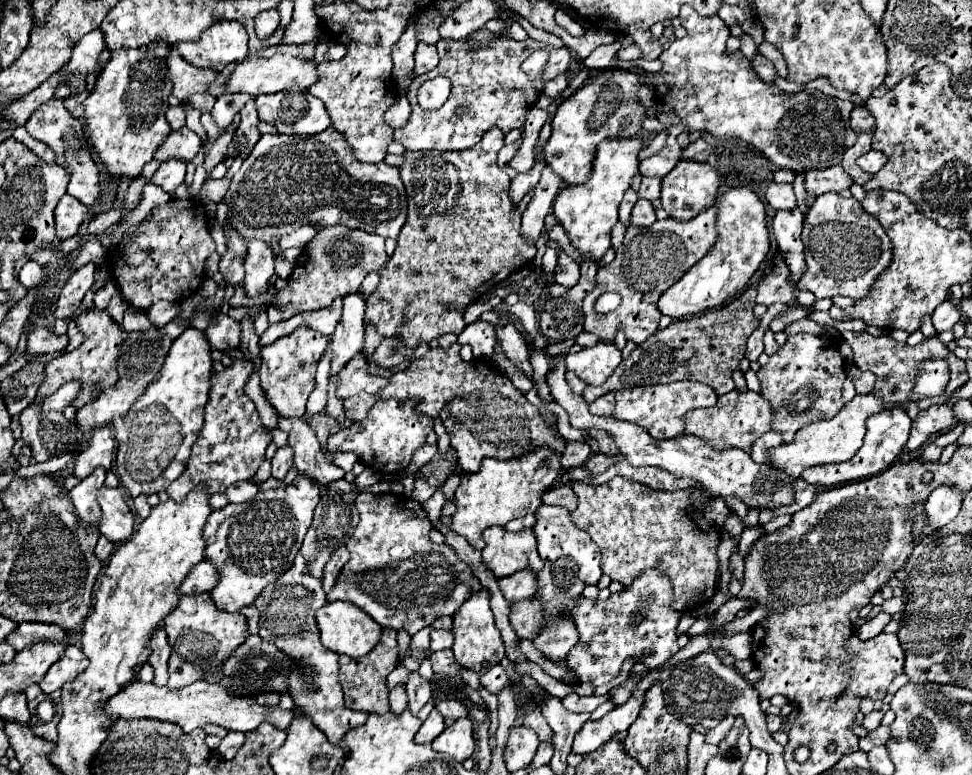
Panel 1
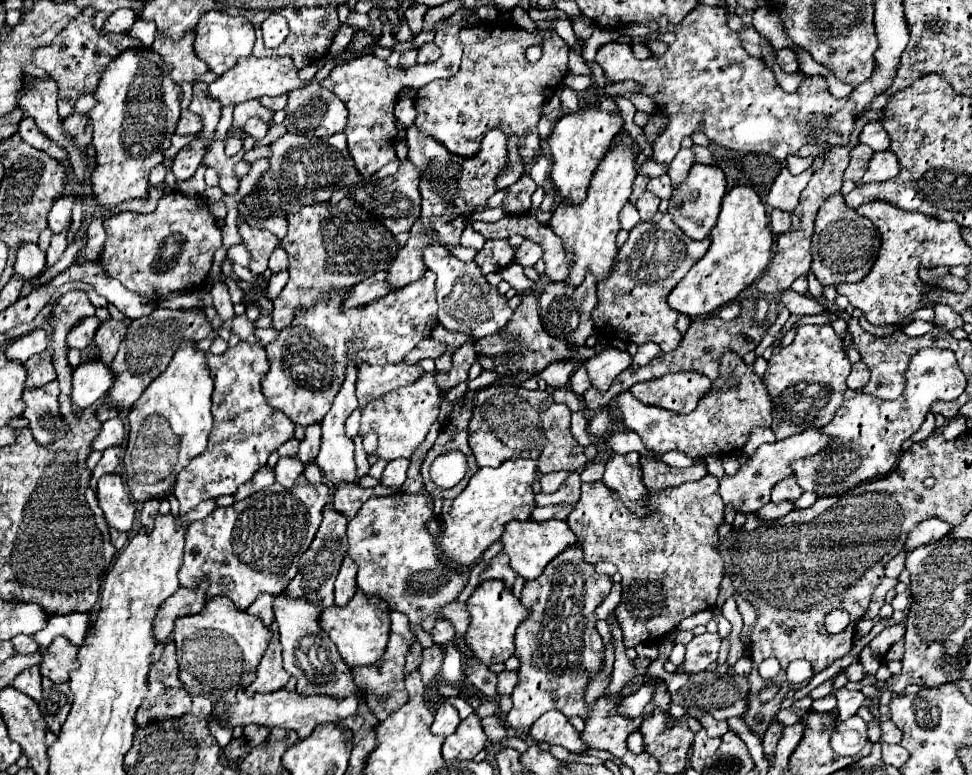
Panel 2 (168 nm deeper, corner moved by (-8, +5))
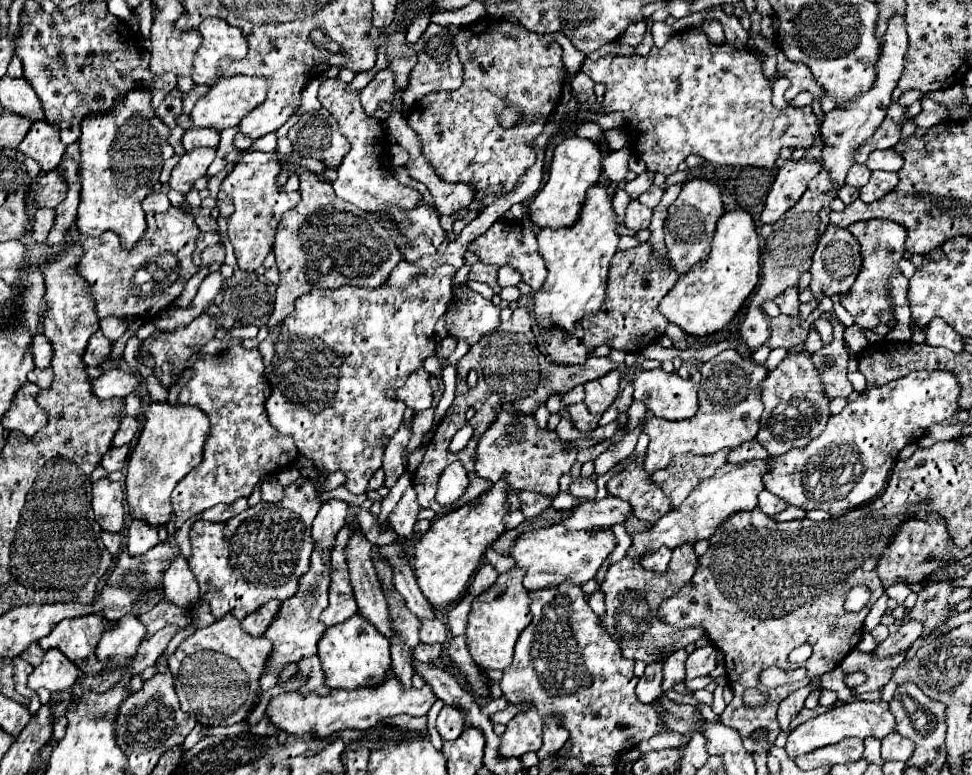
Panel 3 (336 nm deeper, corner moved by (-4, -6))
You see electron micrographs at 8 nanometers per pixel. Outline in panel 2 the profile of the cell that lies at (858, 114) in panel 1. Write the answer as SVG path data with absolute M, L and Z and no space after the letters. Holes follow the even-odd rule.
M867 122L859 134L859 142L871 146L875 152L889 148L889 136L879 122Z

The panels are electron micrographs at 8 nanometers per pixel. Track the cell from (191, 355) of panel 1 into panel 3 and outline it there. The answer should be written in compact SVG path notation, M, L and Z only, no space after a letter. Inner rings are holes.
M149 403L143 421L143 431L127 465L127 503L133 519L141 519L151 527L159 527L173 519L169 499L171 491L201 461L203 441L207 439L209 431L209 417L201 409L189 405Z

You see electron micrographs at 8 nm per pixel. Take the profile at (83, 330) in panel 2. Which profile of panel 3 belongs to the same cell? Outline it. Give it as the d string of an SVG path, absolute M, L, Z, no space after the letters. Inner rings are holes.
M101 331L93 333L93 337L89 339L89 345L87 345L87 351L83 355L83 361L85 365L103 365L109 355L111 355L111 349L113 349L113 341L109 341Z

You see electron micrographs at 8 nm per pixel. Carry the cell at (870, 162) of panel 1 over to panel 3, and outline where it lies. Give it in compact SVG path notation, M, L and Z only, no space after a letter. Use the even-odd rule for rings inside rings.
M873 171L869 183L861 189L861 201L863 203L873 203L879 201L883 195L887 195L889 191L893 191L897 185L897 175L895 173L887 173L887 171Z

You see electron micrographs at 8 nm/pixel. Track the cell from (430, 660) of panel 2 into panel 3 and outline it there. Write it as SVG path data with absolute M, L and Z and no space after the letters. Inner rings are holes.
M419 643L415 649L413 649L413 657L417 661L433 661L441 655L443 647L441 645L427 645L427 643Z

